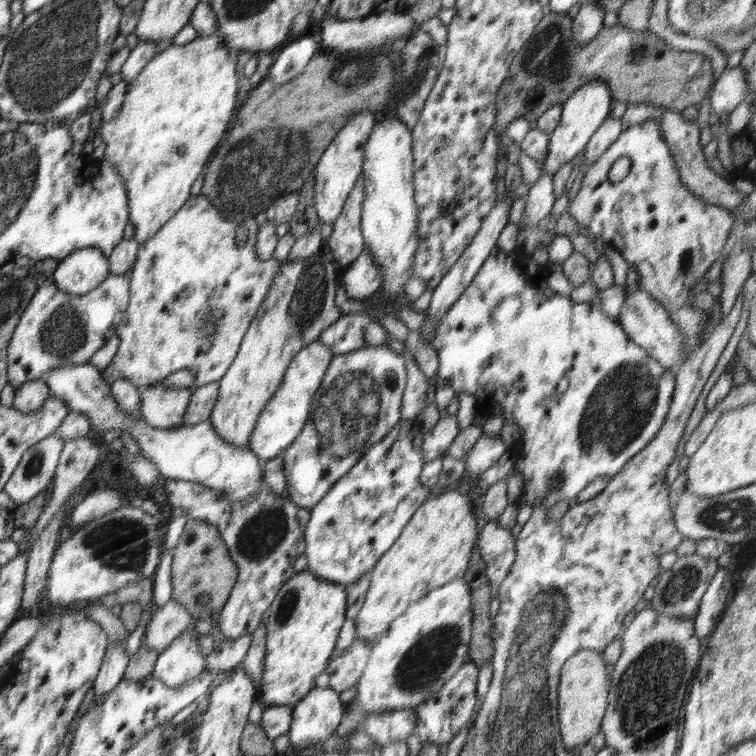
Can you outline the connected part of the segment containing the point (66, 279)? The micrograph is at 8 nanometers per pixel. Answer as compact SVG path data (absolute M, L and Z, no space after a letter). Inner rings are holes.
M99 248L78 249L59 259L51 278L69 295L90 293L110 276L109 259Z

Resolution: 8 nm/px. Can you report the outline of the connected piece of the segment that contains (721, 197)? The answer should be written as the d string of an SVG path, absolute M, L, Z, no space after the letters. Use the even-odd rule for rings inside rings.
M646 103L629 104L626 113L620 119L622 130L626 131L630 129L630 126L642 125L650 121L650 118L654 118L654 121L660 121L659 135L666 140L666 145L670 149L675 166L679 170L681 181L688 187L690 194L702 198L702 202L722 207L732 214L740 205L744 205L746 195L740 194L734 183L726 181L720 175L716 175L712 169L709 169L708 160L703 155L703 148L699 144L700 128L696 123L684 120L681 113L670 112L668 109L656 108L656 106L650 106Z

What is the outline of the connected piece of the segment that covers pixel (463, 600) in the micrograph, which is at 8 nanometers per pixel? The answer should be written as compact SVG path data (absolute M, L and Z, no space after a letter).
M464 579L454 580L448 585L430 591L424 598L414 602L398 616L386 634L374 642L371 653L358 680L357 696L366 717L372 713L385 713L394 709L412 709L433 697L442 686L458 672L466 662L472 632L471 590Z

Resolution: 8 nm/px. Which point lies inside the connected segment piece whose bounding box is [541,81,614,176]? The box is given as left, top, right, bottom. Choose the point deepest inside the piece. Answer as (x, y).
(588, 108)

